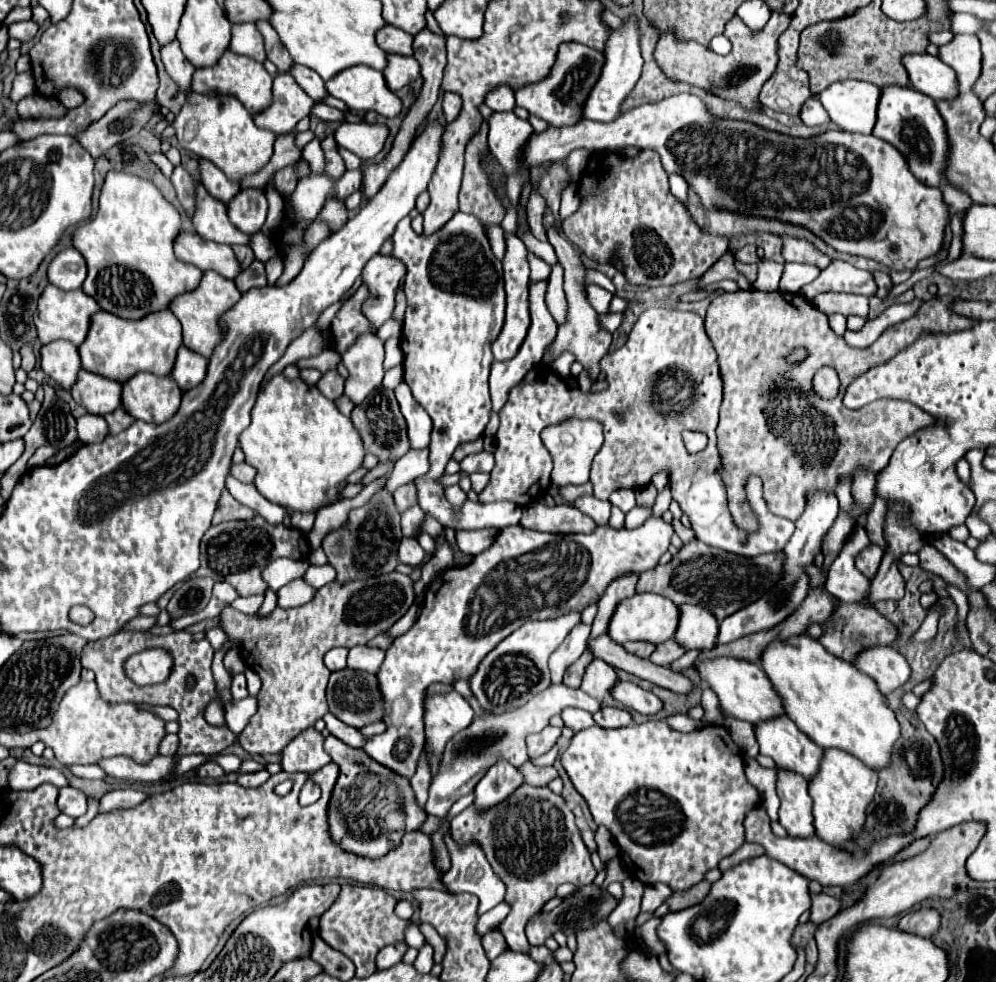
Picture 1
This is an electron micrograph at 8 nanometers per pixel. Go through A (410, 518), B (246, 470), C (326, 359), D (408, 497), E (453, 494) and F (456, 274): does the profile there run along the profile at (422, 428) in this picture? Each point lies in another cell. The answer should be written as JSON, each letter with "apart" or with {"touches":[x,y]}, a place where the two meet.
{"A":"apart","B":"apart","C":"apart","D":"apart","E":"apart","F":{"touches":[423,408]}}

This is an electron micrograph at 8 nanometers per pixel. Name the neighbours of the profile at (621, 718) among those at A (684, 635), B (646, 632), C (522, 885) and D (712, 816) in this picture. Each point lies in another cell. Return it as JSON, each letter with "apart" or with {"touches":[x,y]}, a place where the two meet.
{"A":"apart","B":"apart","C":"apart","D":{"touches":[614,728]}}

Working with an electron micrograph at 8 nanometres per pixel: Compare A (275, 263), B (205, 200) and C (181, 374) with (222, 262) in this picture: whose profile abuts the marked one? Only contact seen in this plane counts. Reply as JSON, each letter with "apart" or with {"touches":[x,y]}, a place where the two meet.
{"A":"apart","B":{"touches":[210,240]},"C":"apart"}

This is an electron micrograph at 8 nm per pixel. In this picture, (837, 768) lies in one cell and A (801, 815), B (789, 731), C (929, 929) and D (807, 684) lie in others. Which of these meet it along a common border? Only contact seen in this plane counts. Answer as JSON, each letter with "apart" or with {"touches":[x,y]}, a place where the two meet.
{"A":{"touches":[812,808]},"B":{"touches":[820,766]},"C":"apart","D":{"touches":[853,756]}}

